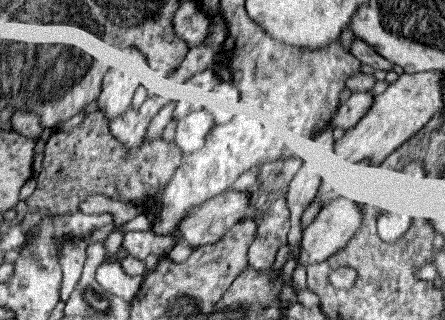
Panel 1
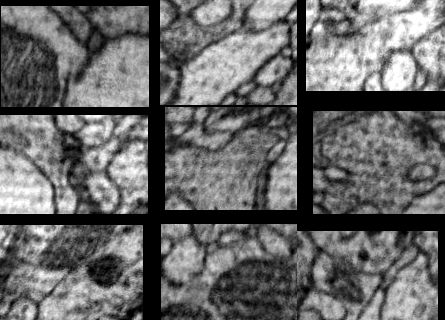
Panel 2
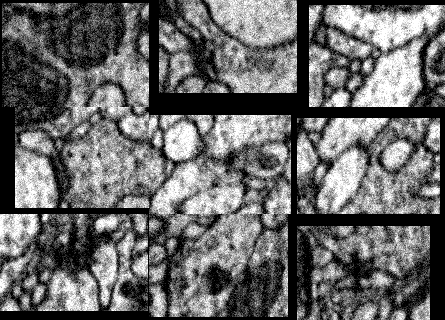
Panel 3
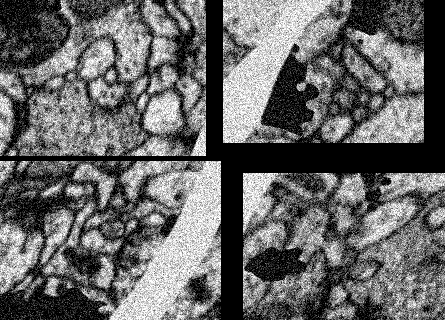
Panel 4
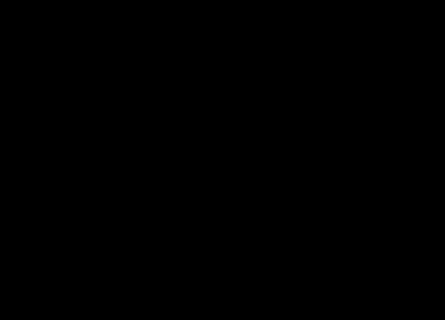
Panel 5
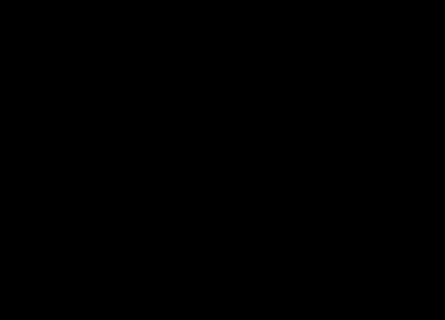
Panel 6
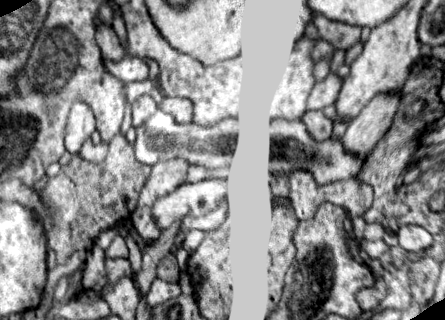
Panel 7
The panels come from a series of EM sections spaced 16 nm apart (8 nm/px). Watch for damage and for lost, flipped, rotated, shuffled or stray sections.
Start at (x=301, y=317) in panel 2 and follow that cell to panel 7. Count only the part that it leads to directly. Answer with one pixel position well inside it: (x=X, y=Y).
(x=168, y=269)

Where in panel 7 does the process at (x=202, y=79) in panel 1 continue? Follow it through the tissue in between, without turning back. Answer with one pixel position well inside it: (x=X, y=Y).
(x=144, y=106)

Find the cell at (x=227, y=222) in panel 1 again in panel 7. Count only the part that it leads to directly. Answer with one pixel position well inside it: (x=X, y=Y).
(x=197, y=200)

